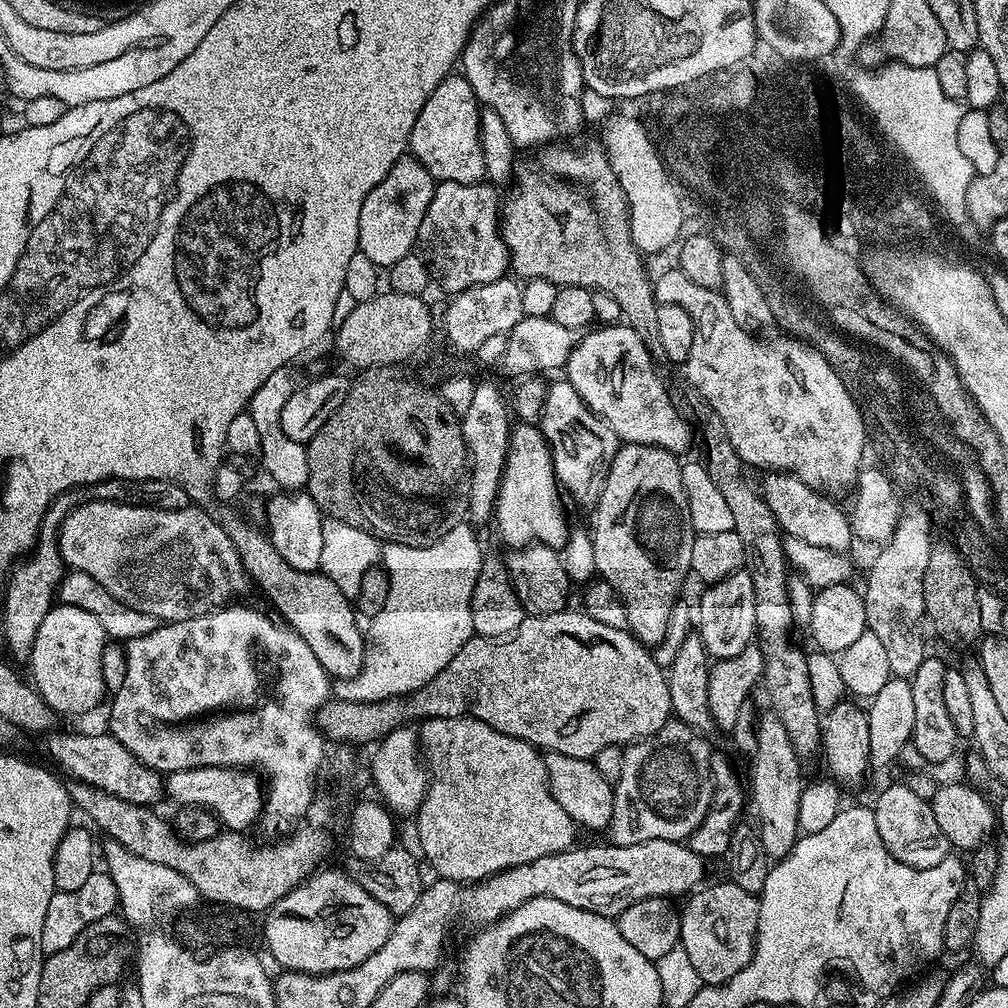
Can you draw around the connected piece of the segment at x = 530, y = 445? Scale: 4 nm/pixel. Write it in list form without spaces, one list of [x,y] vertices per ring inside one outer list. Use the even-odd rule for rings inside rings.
[[[517,423],[510,434],[504,477],[500,479],[500,493],[496,496],[494,524],[500,527],[504,540],[520,550],[535,542],[547,548],[563,549],[570,537],[568,520],[560,505],[561,485],[552,465],[552,451],[534,424]]]

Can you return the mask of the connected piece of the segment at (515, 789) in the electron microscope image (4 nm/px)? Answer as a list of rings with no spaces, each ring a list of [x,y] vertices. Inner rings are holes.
[[[459,716],[458,718],[433,718],[433,720],[425,720],[419,725],[418,735],[420,737],[420,746],[422,749],[423,759],[426,761],[426,767],[430,773],[430,779],[428,782],[428,793],[426,798],[422,802],[419,812],[416,813],[414,817],[414,831],[418,837],[418,848],[424,851],[423,859],[426,861],[428,859],[428,864],[430,867],[436,871],[435,875],[441,880],[459,880],[461,882],[479,882],[488,879],[489,876],[495,874],[495,872],[501,872],[507,868],[513,868],[519,864],[529,864],[534,862],[538,858],[546,858],[547,856],[553,856],[559,852],[566,852],[569,848],[573,847],[577,843],[576,832],[578,832],[578,825],[570,818],[570,814],[566,814],[566,810],[562,810],[562,806],[558,806],[558,802],[554,798],[554,794],[550,790],[548,785],[548,775],[546,774],[546,766],[544,765],[544,756],[541,755],[537,749],[533,748],[531,744],[527,744],[525,740],[519,740],[513,736],[504,736],[498,730],[494,730],[490,726],[486,726],[486,722],[478,722],[473,716]]]

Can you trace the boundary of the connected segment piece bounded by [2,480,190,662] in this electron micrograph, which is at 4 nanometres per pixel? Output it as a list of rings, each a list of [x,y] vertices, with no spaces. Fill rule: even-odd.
[[[103,480],[97,484],[84,484],[80,488],[71,488],[58,494],[58,498],[50,502],[42,518],[40,533],[36,535],[35,548],[27,553],[23,562],[13,567],[8,586],[2,592],[4,596],[4,642],[8,646],[9,654],[7,655],[13,661],[28,662],[32,659],[34,638],[38,638],[38,626],[42,626],[42,618],[46,618],[46,614],[54,606],[60,580],[66,571],[63,556],[59,552],[60,528],[69,512],[86,500],[116,500],[120,504],[147,504],[170,510],[187,508],[190,504],[184,487],[172,480]]]

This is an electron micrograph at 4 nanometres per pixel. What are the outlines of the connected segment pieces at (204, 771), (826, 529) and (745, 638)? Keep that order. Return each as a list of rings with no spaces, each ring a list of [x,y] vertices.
[[[212,763],[205,768],[193,766],[170,773],[166,776],[166,796],[169,796],[176,806],[211,812],[227,831],[244,834],[255,820],[257,823],[261,819],[266,792],[262,787],[261,777],[255,771]]]
[[[768,472],[765,475],[762,495],[766,506],[774,514],[776,523],[780,525],[784,536],[803,538],[814,546],[822,546],[825,550],[847,553],[848,547],[854,544],[852,524],[847,511],[844,512],[835,504],[831,495],[815,492],[806,482],[788,472]]]
[[[746,571],[735,572],[722,578],[717,584],[709,584],[700,596],[700,609],[696,612],[696,620],[700,623],[698,635],[713,661],[729,660],[746,646],[754,642],[756,631],[756,603],[754,602],[754,582],[750,582],[750,574]]]

